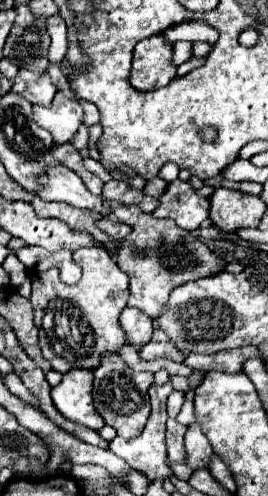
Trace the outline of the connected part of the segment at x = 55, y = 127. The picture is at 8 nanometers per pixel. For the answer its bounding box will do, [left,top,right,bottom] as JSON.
[33,92,83,146]

